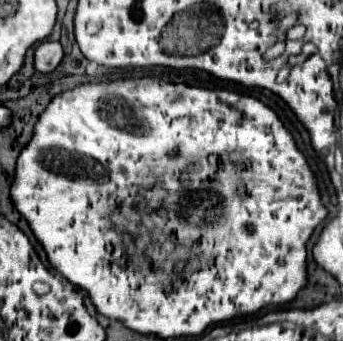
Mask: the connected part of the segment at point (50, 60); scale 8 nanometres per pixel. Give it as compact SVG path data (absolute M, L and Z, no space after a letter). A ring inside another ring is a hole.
M42 41L34 47L34 69L40 73L50 73L62 61L64 51L58 41Z

